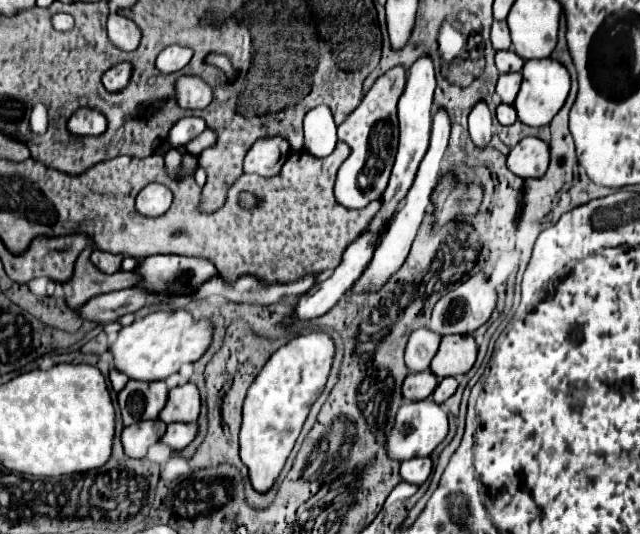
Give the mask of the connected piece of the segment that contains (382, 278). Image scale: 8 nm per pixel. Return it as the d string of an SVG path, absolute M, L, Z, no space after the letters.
M439 106L435 112L433 112L433 130L431 130L431 144L429 144L429 150L417 170L417 176L415 176L415 182L409 190L409 194L405 196L405 202L401 202L401 208L397 210L385 238L381 240L381 244L375 248L373 252L373 258L371 262L367 264L367 268L363 270L361 278L353 284L353 288L345 294L345 298L353 298L353 296L361 296L361 294L375 294L379 292L389 280L391 276L403 266L409 250L411 250L411 244L417 236L417 230L419 230L419 224L423 220L423 214L429 206L429 194L433 190L433 186L437 184L439 180L439 162L441 162L441 156L447 148L447 142L449 142L449 132L451 132L451 122L449 122L449 114L445 112L443 106Z

